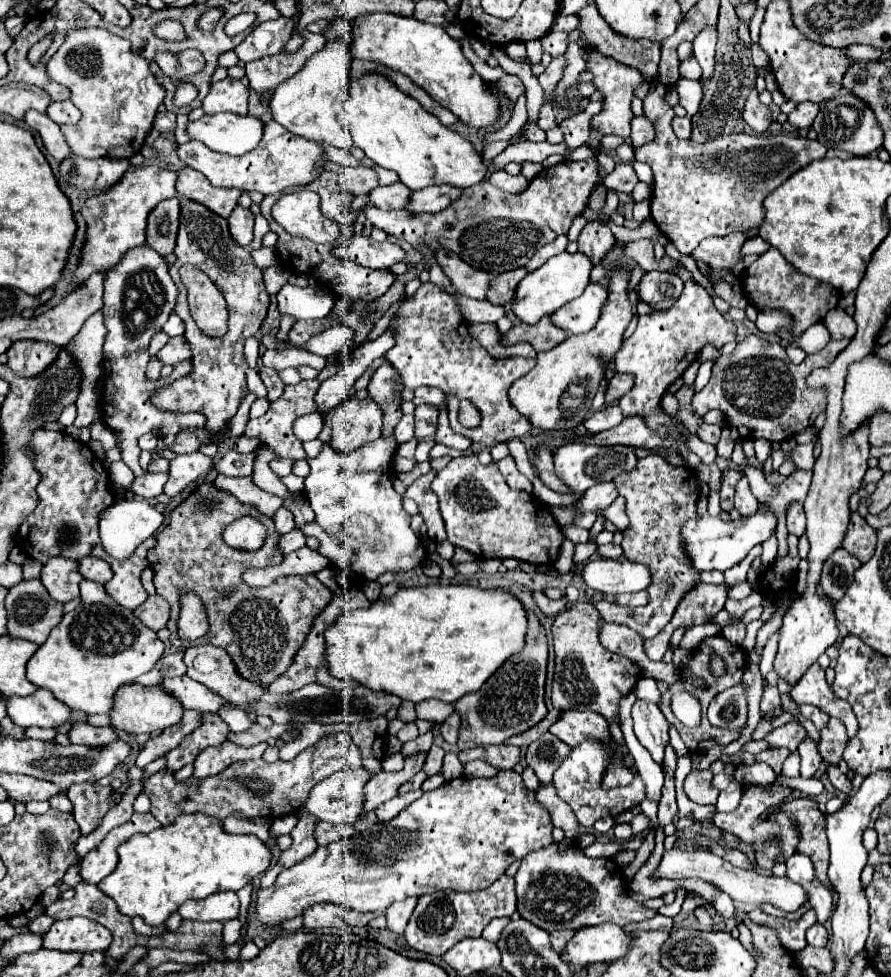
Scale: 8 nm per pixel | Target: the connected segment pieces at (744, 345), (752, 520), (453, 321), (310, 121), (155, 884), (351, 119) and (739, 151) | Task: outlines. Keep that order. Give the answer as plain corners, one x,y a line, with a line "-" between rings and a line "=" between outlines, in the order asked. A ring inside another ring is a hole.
751,335
745,341
737,343
737,347
735,347
735,351
731,355
721,355
715,361
713,375
711,375
709,383
699,393
695,393
695,397
693,397
693,409
699,415
705,415
711,409
723,411
725,417
727,417
727,421
731,425
735,425
743,437
749,437
749,439
767,439
767,441
783,441
783,439
789,439
795,433
811,427
815,423
817,415
823,413
825,407
827,407
827,395
825,393
823,395
817,395
817,393
813,393
813,391
807,389
807,377
809,377
809,373
813,369
817,369
817,367
829,367
835,361
835,357
847,345
849,345
849,339
831,340
831,343
827,343
821,351
807,355
801,365
793,365
789,361
783,345
769,343
765,339
759,339
759,337
=
707,497
697,501
697,517
689,519
681,529
681,545
691,559
691,567
697,571
727,571
739,563
755,545
767,541
777,527
777,517
773,511
757,511
753,517
741,517
739,521
723,521
707,513
=
423,283
419,291
401,305
399,313
391,319
391,325
397,327
397,335
395,347
385,353
387,361
397,369
405,387
417,389
421,385
429,385
445,391
445,395
451,395
449,421
453,431
483,447
493,447
495,443
523,437
531,431
531,423
527,423
527,419
523,419
523,415
515,413
515,407
511,407
507,391
519,377
535,367
535,358
491,357
487,351
483,351
483,347
479,347
479,343
475,343
475,339
469,337
467,323
463,321
455,299
433,283
-
461,399
469,399
481,413
481,423
473,429
459,423
=
335,39
331,43
327,41
321,51
313,53
307,59
305,67
299,73
289,77
275,89
275,95
271,99
273,119
277,123
281,123
287,131
291,131
293,135
299,135
299,137
305,137
311,141
325,141
325,143
329,143
333,147
341,147
341,149
351,147
353,145
351,135
337,123
335,113
331,109
335,97
339,95
341,85
347,83
351,61
353,61
353,55
349,51
349,41
345,41
345,39
=
203,813
181,815
175,823
155,829
145,835
135,835
119,845
119,863
113,873
99,881
99,889
117,903
117,909
127,917
141,917
147,925
161,925
189,899
205,899
217,891
239,891
259,873
267,871
271,853
255,835
231,835
223,831
223,821
=
363,75
351,83
343,113
355,145
363,149
375,165
395,171
399,181
411,191
445,183
467,189
481,183
487,175
487,165
467,139
441,125
439,119
425,111
415,99
391,87
383,75
=
655,81
647,97
643,99
643,115
649,117
655,125
657,137
635,151
635,159
649,163
655,177
655,189
651,197
651,215
655,225
663,231
667,239
675,243
675,247
683,253
691,253
703,239
707,237
723,237
735,231
747,231
749,227
757,227
763,221
763,199
787,181
795,171
809,165
815,159
823,159
827,147
817,139
797,137
797,135
725,135
723,139
707,141
703,145
695,141
681,141
671,129
671,119
675,117
671,105
663,99
665,85

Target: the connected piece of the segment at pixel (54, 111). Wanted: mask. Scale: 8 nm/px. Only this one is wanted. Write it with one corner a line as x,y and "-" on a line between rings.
61,101
61,103
51,103
47,109
47,115
51,121
55,121
57,125
65,125
65,123
77,123
81,119
79,109
71,103
71,101

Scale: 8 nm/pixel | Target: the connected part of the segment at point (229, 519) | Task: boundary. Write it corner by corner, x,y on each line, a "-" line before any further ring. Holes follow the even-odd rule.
203,481
169,513
169,523
155,535
155,549
147,551
147,561
155,573
155,589
171,607
167,623
167,629
171,631
171,645
177,649
195,643
223,647
231,655
239,675
261,685
263,689
267,689
289,669
295,653
307,637
307,631
311,631
315,615
319,615
331,599
329,589
315,575
279,577
273,585
261,589
251,589
243,583
241,573
247,567
267,567
281,561
281,551
277,547
279,537
281,535
275,531
271,517
261,515
253,505
241,503
229,491
217,489
215,483
-
243,515
253,515
267,527
265,545
253,553
233,549
221,539
221,531
-
179,587
199,593
205,603
211,629
197,641
181,641
177,635

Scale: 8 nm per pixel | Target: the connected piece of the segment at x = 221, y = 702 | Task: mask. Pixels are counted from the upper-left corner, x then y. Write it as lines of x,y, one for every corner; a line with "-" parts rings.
187,675
183,677
173,677
173,679
161,679
159,683
163,691
167,691
171,697
175,697
183,709
195,709
195,711
207,711
207,713
219,713
223,707
237,709
231,701
223,699
219,693
211,691
209,687
195,683

